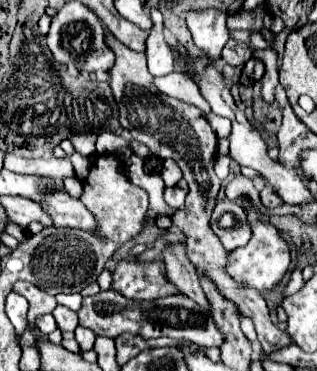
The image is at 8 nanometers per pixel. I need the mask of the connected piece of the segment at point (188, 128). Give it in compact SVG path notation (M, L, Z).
M104 26L104 32L106 32L106 46L116 56L116 62L114 62L112 70L108 70L108 74L110 74L110 88L112 88L114 100L120 108L120 124L124 126L124 130L128 130L132 134L132 138L146 144L152 154L156 154L160 158L174 158L178 162L178 166L182 168L184 178L192 184L188 198L186 198L186 206L180 208L172 216L174 226L178 226L186 236L186 242L184 242L186 256L190 258L190 262L194 264L198 274L208 276L216 284L220 294L224 298L228 298L238 308L238 312L242 316L246 316L254 322L254 328L258 332L258 340L260 340L260 346L264 352L280 350L280 346L294 342L290 338L290 334L282 332L276 324L272 324L270 310L268 310L264 298L252 288L238 286L224 270L228 252L224 250L224 246L220 244L216 234L210 230L210 214L214 210L216 194L220 190L220 178L214 174L214 158L216 158L218 140L216 140L214 130L206 122L202 110L192 106L192 104L186 104L182 100L162 96L152 82L154 80L152 74L148 72L146 54L128 50L128 46L118 42L106 26Z

